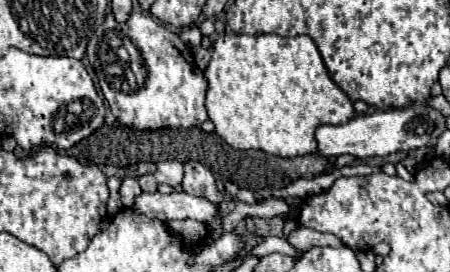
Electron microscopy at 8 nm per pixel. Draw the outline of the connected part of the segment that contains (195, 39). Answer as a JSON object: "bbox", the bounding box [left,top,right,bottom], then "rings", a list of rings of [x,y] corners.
{"bbox":[179,24,203,48],"rings":[[[197,24],[189,26],[189,28],[187,28],[187,30],[183,30],[179,36],[181,36],[181,40],[183,40],[183,42],[187,42],[187,46],[191,46],[191,48],[199,46],[199,44],[201,44],[201,38],[203,38],[203,34],[201,34],[201,30],[199,30],[199,26],[197,26]]]}

